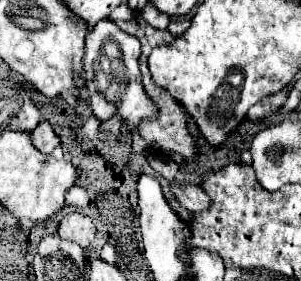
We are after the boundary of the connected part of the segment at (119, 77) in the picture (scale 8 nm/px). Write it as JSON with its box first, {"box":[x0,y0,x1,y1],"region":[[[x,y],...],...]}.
{"box":[82,19,160,133],"region":[[[110,19],[98,21],[96,27],[86,35],[86,51],[82,63],[92,113],[100,121],[108,121],[118,113],[118,119],[122,125],[126,125],[128,133],[132,133],[144,119],[156,119],[160,115],[158,105],[144,91],[138,69],[138,57],[140,57],[138,39],[118,29]]]}

